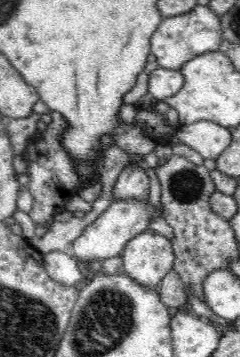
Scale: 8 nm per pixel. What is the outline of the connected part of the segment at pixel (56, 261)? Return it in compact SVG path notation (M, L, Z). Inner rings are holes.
M59 250L41 254L43 254L43 268L55 281L73 286L83 286L83 283L87 283L74 256Z

